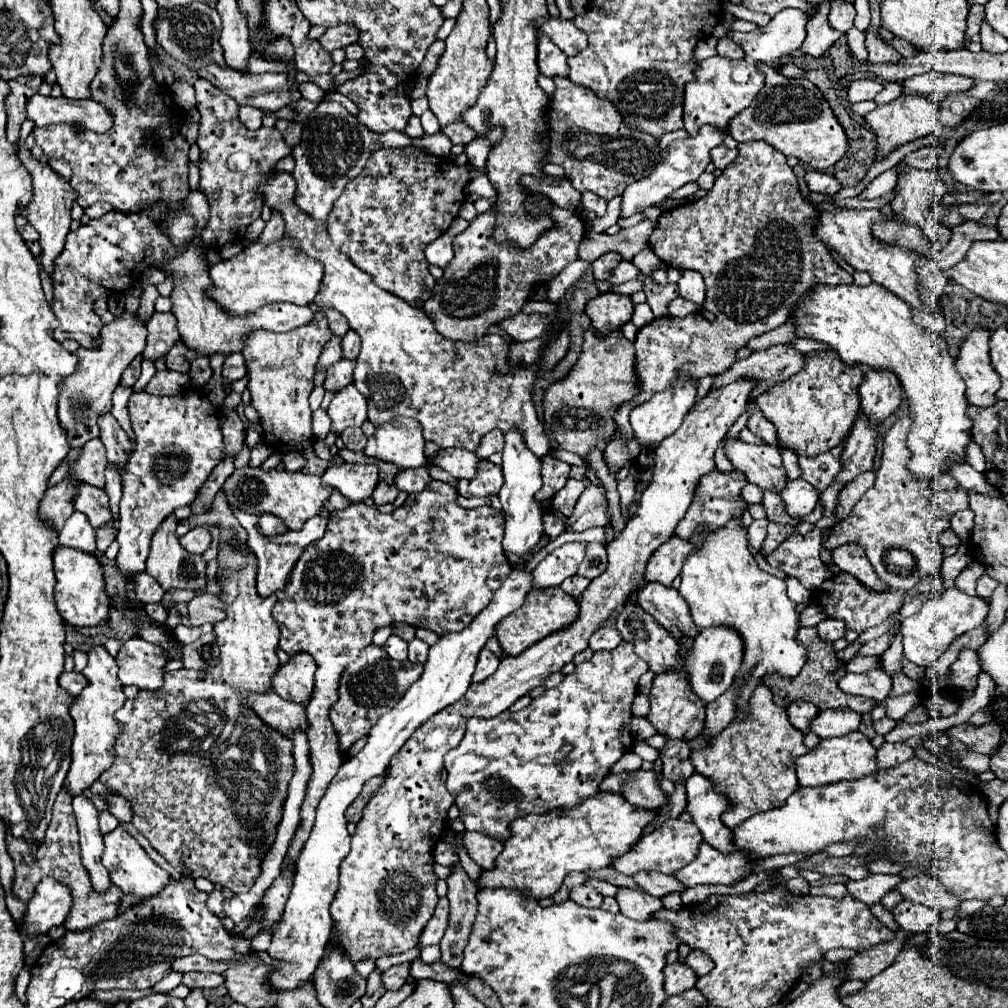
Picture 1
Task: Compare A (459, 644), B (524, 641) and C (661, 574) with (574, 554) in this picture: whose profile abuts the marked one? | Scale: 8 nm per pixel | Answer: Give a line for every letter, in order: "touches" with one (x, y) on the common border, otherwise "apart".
A: touches (531, 580)
B: touches (546, 587)
C: apart

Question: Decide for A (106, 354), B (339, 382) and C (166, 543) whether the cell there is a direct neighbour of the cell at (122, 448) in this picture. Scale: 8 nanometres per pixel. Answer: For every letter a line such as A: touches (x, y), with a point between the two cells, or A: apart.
A: touches (97, 421)
B: apart
C: apart

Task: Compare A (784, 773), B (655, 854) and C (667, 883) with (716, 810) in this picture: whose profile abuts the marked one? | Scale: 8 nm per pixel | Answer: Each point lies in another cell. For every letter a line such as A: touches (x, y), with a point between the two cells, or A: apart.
A: touches (720, 793)
B: touches (698, 829)
C: apart

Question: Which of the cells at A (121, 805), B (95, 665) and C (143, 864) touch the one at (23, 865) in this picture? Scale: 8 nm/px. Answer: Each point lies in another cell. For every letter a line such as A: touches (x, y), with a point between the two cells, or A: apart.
A: apart
B: touches (68, 791)
C: touches (122, 896)

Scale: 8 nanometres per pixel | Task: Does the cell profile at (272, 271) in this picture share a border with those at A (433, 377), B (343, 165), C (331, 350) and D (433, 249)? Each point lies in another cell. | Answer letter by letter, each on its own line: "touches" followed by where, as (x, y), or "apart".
A: touches (309, 258)
B: apart
C: apart
D: apart

